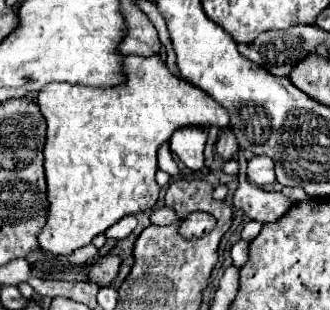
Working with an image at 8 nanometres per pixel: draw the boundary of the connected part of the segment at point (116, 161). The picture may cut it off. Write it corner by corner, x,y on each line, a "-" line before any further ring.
126,56
124,70
128,82
114,88
90,88
90,86
70,86
70,84
50,84
44,86
36,104
40,106
46,124
48,136
44,146
44,170
48,184
48,216
46,226
38,234
38,244
50,254
72,254
78,248
84,248
92,242
94,236
102,234
114,222
126,214
138,214
148,208
154,208
160,186
154,180
158,170
156,152
170,140
176,128
184,126
228,126
230,116
224,106
214,102
206,92
198,90
186,80
172,76
160,56
140,58

